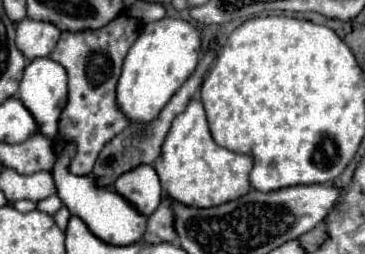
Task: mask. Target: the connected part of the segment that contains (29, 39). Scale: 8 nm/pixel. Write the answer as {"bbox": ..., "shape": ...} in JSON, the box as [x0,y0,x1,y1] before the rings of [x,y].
{"bbox":[17,18,61,60],"shape":[[[23,18],[17,24],[17,48],[23,52],[25,58],[33,60],[39,56],[49,56],[59,40],[61,30],[51,22],[39,22],[31,18]]]}

